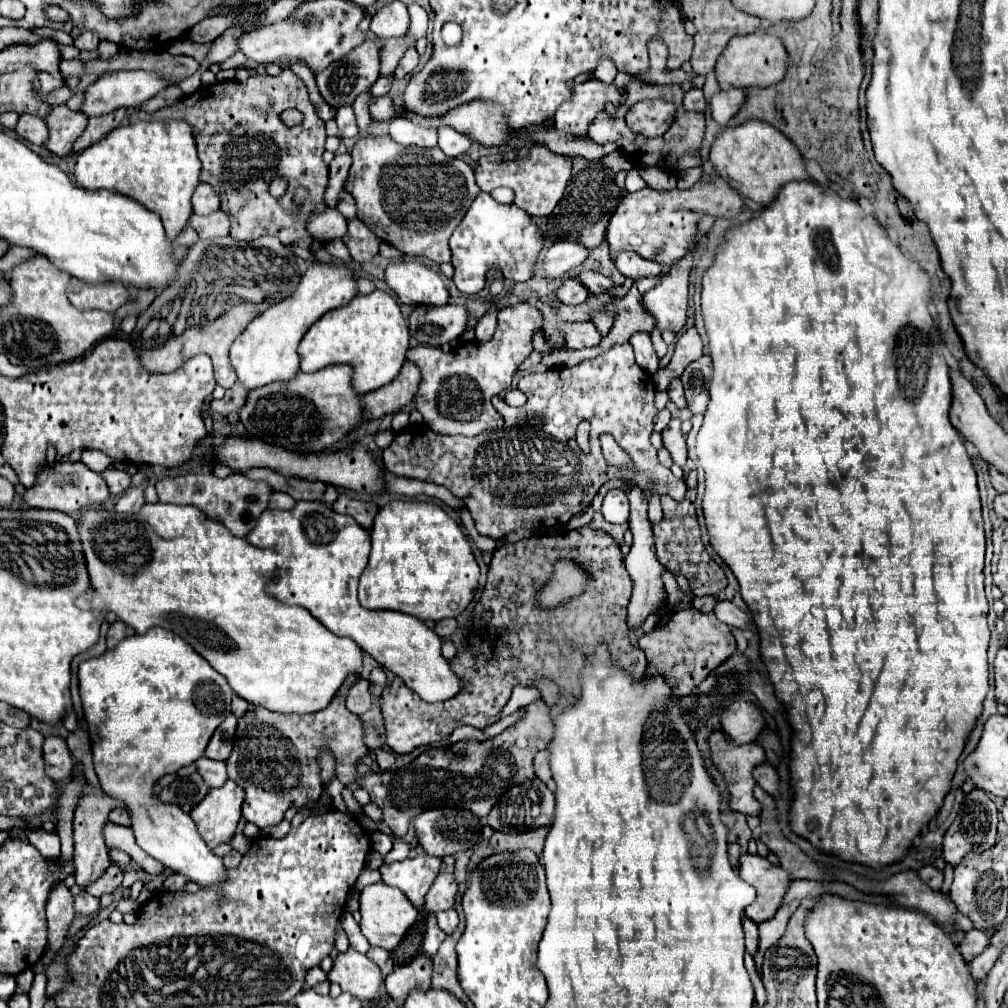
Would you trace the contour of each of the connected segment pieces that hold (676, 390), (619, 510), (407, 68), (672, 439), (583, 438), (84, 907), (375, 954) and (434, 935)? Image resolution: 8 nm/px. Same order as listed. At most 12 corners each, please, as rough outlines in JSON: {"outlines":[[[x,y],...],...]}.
{"outlines":[[[673,380],[667,392],[677,408],[687,406],[681,380]],[[621,488],[609,490],[601,512],[607,522],[625,524],[629,500]],[[409,46],[395,70],[405,78],[419,64],[415,46]],[[673,418],[663,430],[663,444],[673,462],[683,468],[687,444],[681,420]],[[581,422],[576,441],[583,452],[589,452],[587,422]],[[87,892],[75,896],[75,914],[99,910],[99,898]],[[369,948],[367,956],[381,968],[383,980],[393,970],[391,954]],[[435,914],[427,916],[423,952],[435,956],[447,936],[439,930]]]}

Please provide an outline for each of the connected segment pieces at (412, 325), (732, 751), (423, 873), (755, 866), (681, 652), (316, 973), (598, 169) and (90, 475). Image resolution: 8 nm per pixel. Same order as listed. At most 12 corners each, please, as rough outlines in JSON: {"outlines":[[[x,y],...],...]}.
{"outlines":[[[417,306],[409,332],[441,346],[463,334],[465,306]],[[709,734],[709,754],[727,782],[731,810],[757,816],[751,770],[765,760],[757,742],[737,746]],[[429,854],[383,864],[383,882],[397,886],[415,908],[441,868]],[[743,852],[739,876],[757,890],[745,916],[773,918],[789,874],[759,854]],[[695,608],[641,636],[645,676],[687,696],[737,642]],[[319,966],[307,972],[305,988],[327,980]],[[623,152],[573,160],[543,232],[589,250],[605,240],[629,168]],[[81,460],[43,468],[21,498],[73,514],[109,500]]]}

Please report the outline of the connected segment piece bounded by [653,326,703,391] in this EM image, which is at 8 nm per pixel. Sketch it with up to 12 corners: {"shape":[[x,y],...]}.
{"shape":[[685,328],[675,342],[669,366],[653,376],[657,391],[666,391],[689,362],[703,356],[699,332]]}

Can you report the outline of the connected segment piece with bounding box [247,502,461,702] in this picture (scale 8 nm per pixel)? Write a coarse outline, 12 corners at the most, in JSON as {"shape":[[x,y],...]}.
{"shape":[[321,502],[265,510],[247,536],[277,552],[267,594],[311,612],[425,702],[461,680],[441,638],[365,610],[371,538]]}

